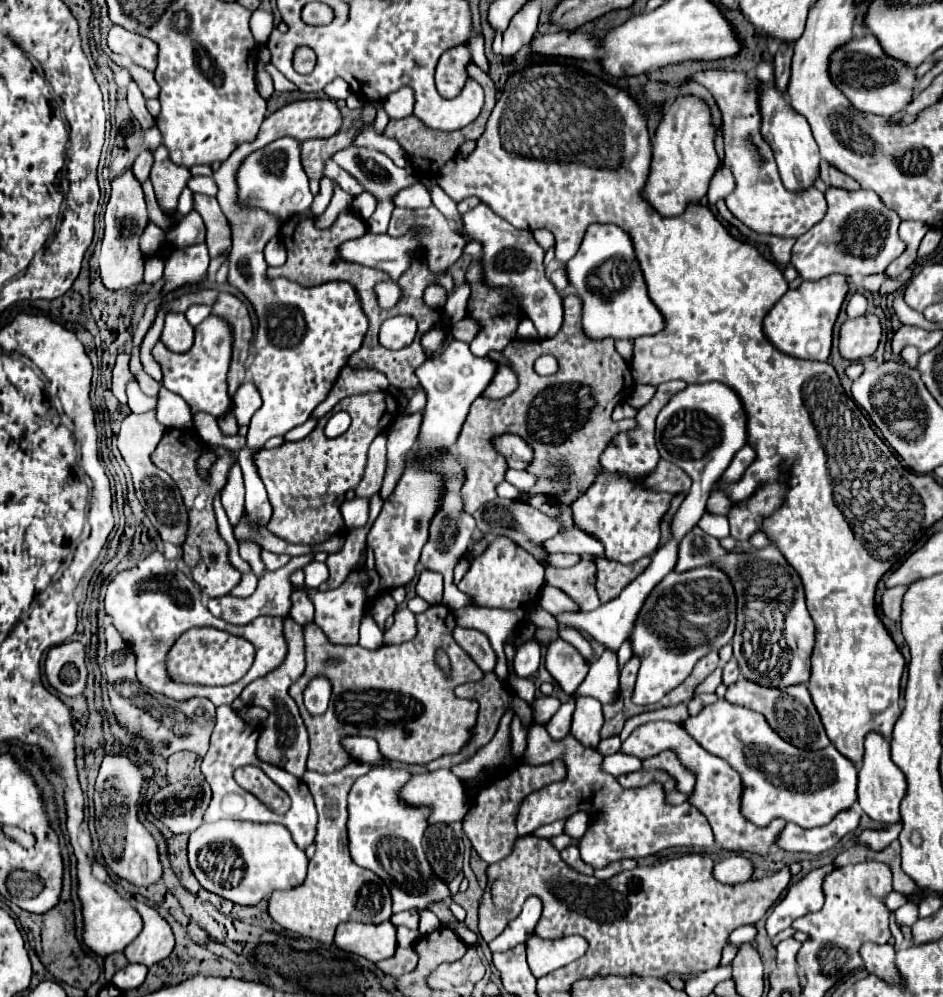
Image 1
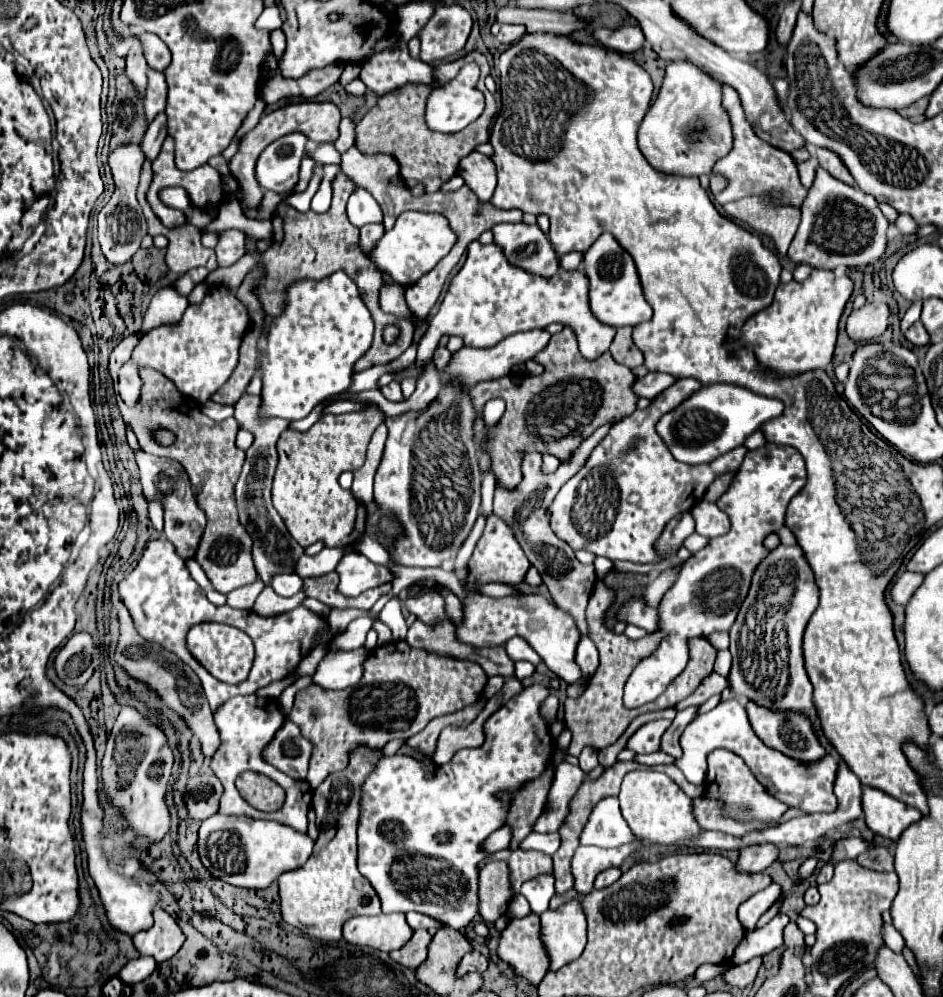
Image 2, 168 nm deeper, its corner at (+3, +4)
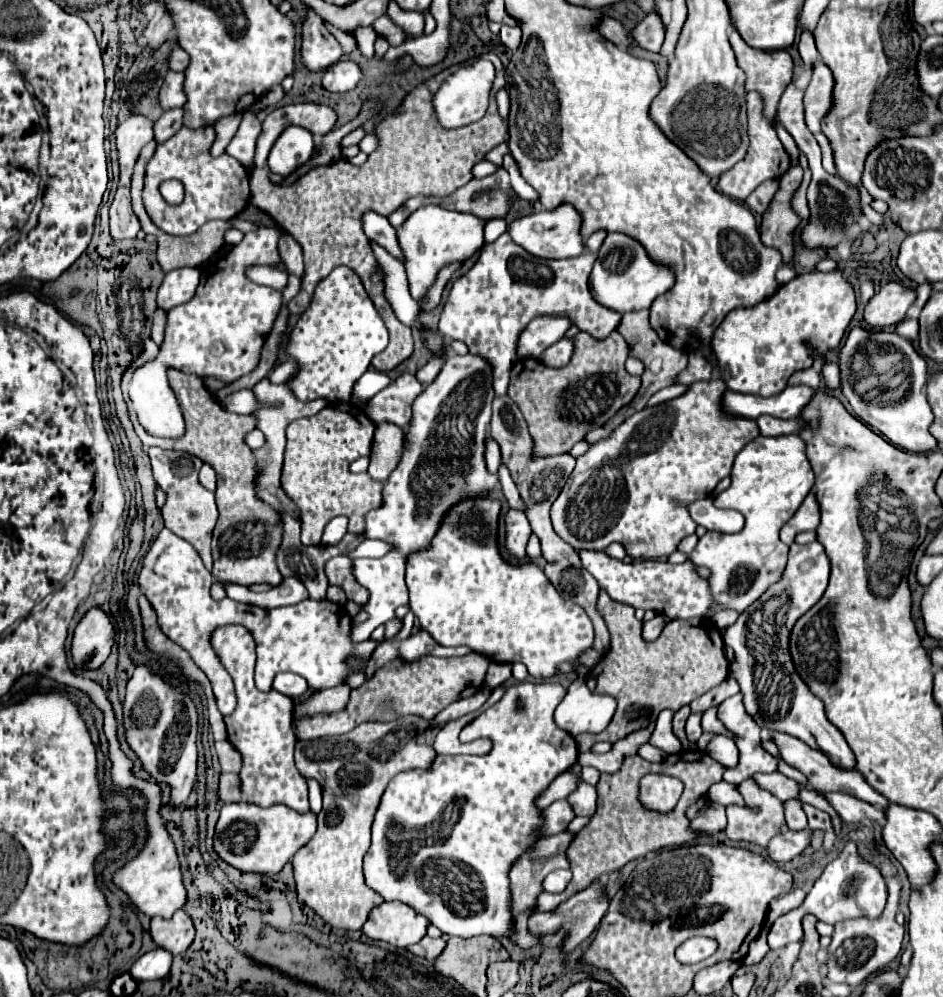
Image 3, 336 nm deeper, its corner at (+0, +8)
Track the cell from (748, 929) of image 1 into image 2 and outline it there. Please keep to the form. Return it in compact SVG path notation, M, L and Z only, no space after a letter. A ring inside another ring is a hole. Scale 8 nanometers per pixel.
M771 883L767 889L755 893L753 897L749 897L741 907L739 907L739 921L745 927L745 931L753 931L757 919L777 901L777 897L781 895L781 885L779 883Z

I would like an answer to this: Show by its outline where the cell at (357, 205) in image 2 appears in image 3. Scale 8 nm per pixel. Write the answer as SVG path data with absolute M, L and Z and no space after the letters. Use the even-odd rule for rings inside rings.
M366 213L366 217L364 217L364 229L366 229L366 235L374 243L384 247L398 261L406 263L406 257L404 257L404 253L402 253L402 249L398 245L396 229L388 223L386 217L378 217L378 213Z

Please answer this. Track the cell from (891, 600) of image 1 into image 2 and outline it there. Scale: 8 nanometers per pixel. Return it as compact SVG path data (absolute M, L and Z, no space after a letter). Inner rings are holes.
M903 573L895 585L891 587L891 599L897 605L907 605L907 601L911 599L911 595L915 593L915 589L923 583L923 575L921 573Z

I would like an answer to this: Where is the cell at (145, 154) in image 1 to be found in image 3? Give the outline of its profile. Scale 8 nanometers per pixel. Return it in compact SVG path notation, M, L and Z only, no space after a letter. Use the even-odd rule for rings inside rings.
M168 109L164 115L154 123L154 139L158 143L170 139L184 127L184 111L182 109Z

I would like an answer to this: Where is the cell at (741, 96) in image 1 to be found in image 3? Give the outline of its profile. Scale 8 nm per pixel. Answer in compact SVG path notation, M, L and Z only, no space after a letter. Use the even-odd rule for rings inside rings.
M748 93L746 95L746 107L748 107L748 137L750 137L750 147L748 147L748 153L742 161L738 161L730 171L726 171L720 181L718 181L718 187L724 195L728 195L730 199L736 199L736 201L744 201L760 183L768 181L768 179L778 179L786 173L786 169L790 167L790 157L788 153L784 151L776 131L774 131L774 125L772 121L764 115L764 101L758 93Z

